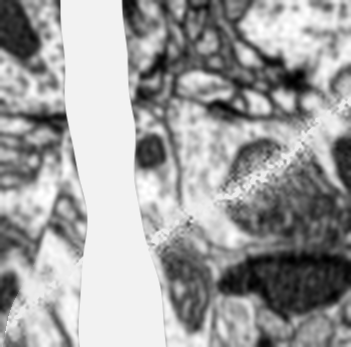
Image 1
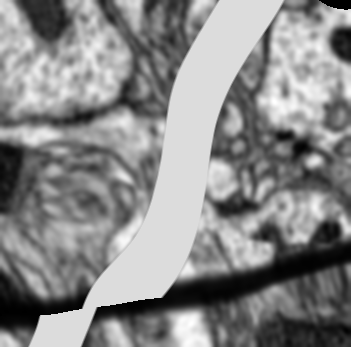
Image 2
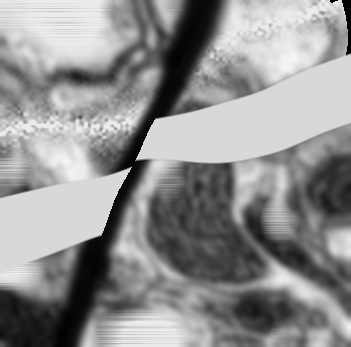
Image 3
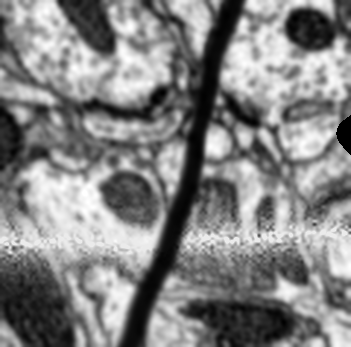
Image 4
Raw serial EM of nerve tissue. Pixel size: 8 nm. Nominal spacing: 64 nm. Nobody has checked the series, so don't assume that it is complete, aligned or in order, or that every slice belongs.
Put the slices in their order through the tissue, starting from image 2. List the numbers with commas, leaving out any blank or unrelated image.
2, 1, 4, 3

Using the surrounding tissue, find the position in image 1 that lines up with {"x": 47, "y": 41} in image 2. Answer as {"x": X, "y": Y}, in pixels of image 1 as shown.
{"x": 6, "y": 50}

